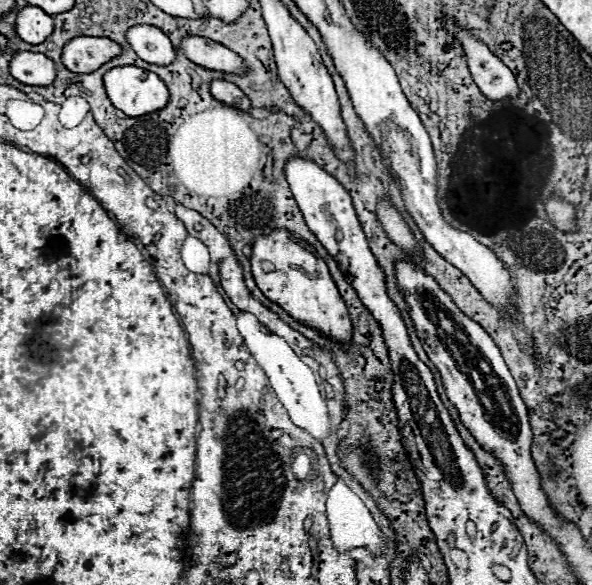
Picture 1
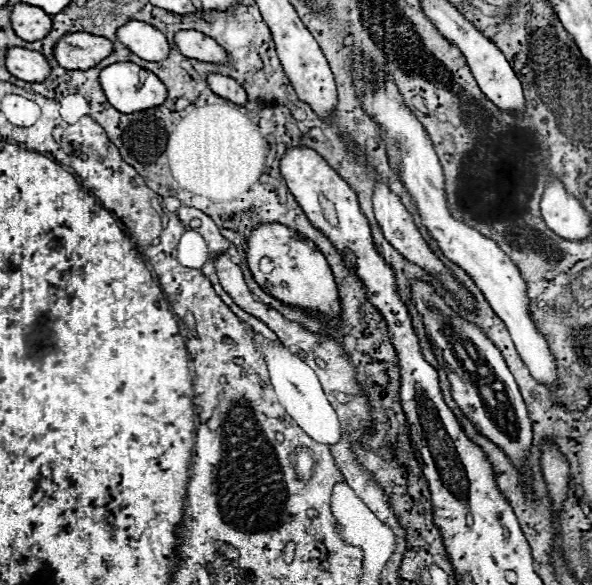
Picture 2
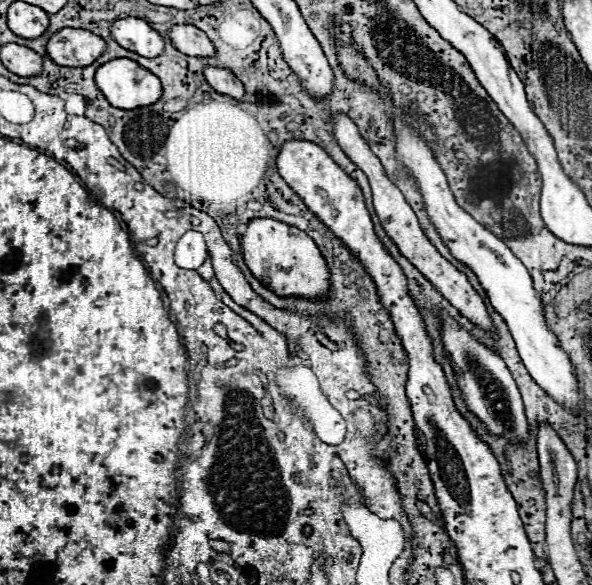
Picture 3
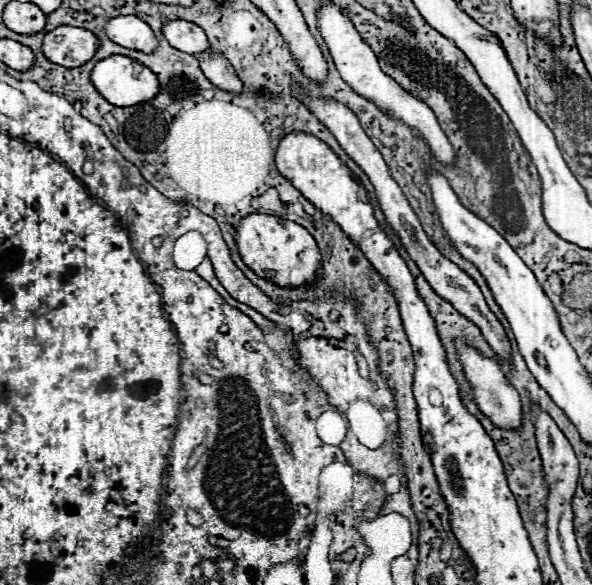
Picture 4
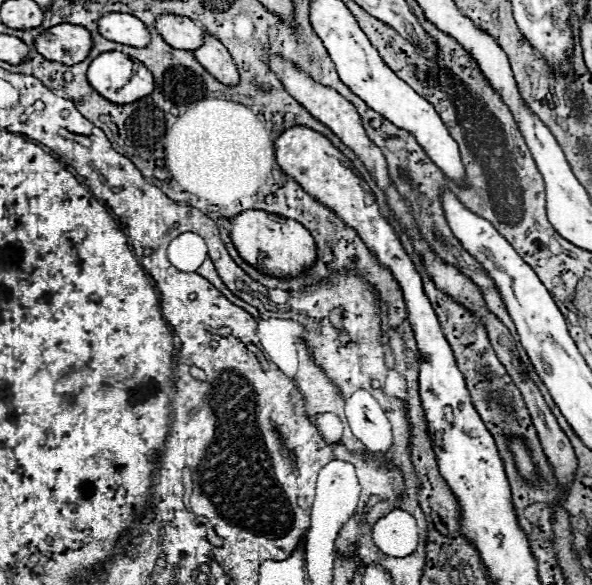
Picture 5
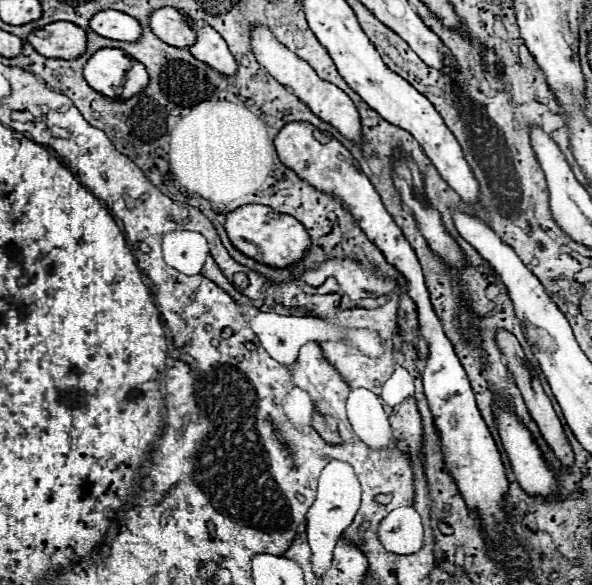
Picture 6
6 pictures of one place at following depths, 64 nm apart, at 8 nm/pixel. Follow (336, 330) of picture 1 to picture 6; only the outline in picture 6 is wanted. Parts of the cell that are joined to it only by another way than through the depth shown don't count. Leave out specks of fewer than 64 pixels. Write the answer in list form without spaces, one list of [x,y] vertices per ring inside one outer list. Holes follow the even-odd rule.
[[[246,204],[246,206],[226,212],[224,216],[226,216],[224,228],[226,228],[232,244],[240,252],[244,252],[246,256],[250,256],[262,264],[284,268],[288,264],[298,262],[304,256],[304,252],[310,248],[310,236],[306,232],[306,228],[296,218],[276,212],[274,208],[268,208],[262,204]]]

